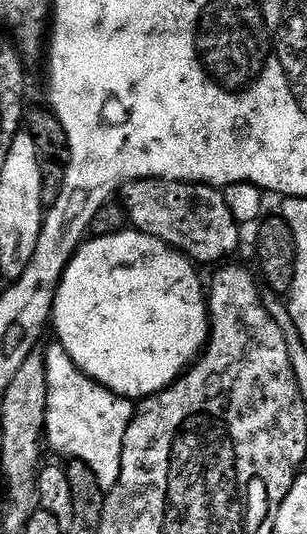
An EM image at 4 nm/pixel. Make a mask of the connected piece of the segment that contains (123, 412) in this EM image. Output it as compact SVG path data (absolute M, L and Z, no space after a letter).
M52 343L43 349L45 358L45 379L47 381L47 411L45 412L44 440L65 459L82 461L95 471L95 479L99 479L99 487L110 490L116 487L121 479L121 456L123 455L123 439L127 435L127 427L133 422L135 405L128 397L121 397L104 389L97 381L92 381L81 369L73 365L73 360L61 344Z

